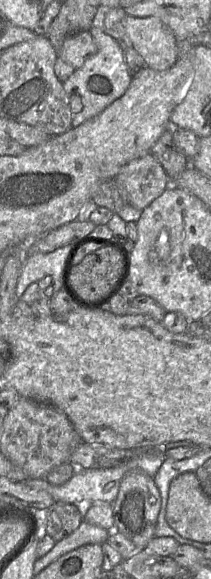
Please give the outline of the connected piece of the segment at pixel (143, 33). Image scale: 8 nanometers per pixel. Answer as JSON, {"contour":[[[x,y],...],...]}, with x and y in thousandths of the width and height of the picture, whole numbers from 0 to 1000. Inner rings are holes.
{"contour":[[[602,28],[583,41],[607,76],[659,92],[692,116],[782,123],[834,109],[848,98],[844,71],[758,33]]]}

